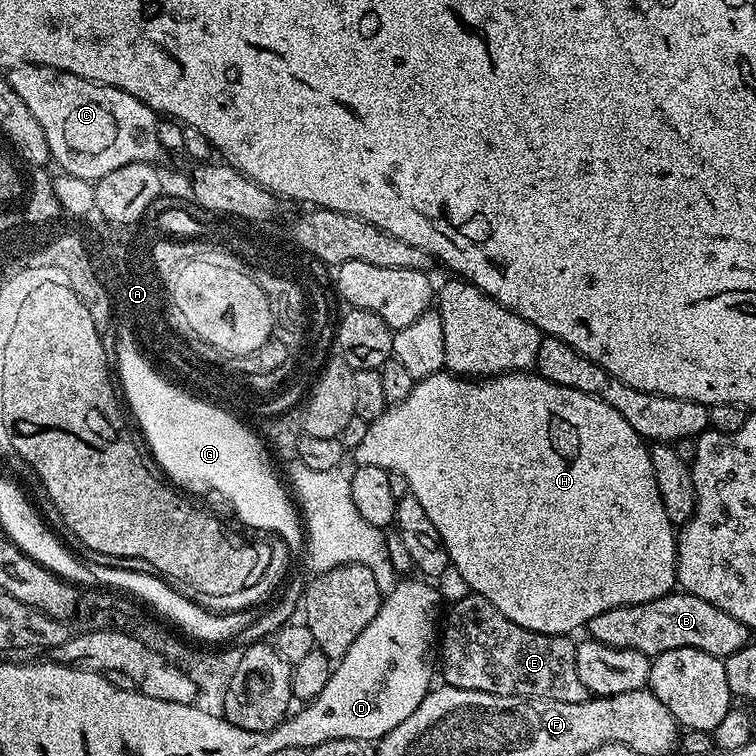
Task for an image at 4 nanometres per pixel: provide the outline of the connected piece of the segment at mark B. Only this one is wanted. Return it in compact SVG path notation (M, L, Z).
M683 590L667 592L662 598L654 598L650 602L606 610L606 614L598 614L598 618L589 622L586 632L591 639L606 646L638 650L649 658L679 648L702 650L711 656L723 658L742 650L750 643L750 630L738 622L738 618Z

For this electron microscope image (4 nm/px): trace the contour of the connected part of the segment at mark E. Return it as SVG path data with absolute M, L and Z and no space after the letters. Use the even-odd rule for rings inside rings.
M469 591L467 595L449 610L448 621L442 624L442 635L438 640L438 672L444 675L444 684L462 690L482 690L495 696L526 696L529 700L583 702L589 699L590 693L582 686L582 678L578 678L577 641L571 635L555 636L526 630L518 626L518 622L510 622L498 606L477 592Z

